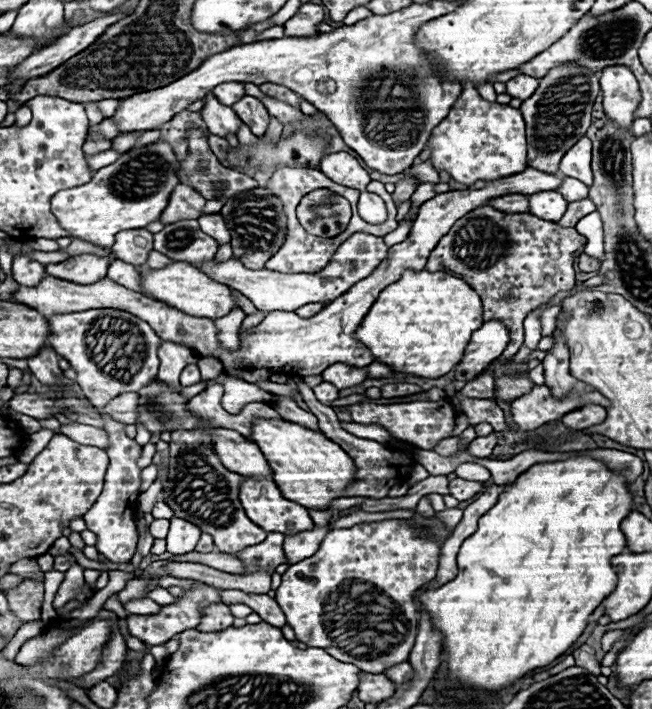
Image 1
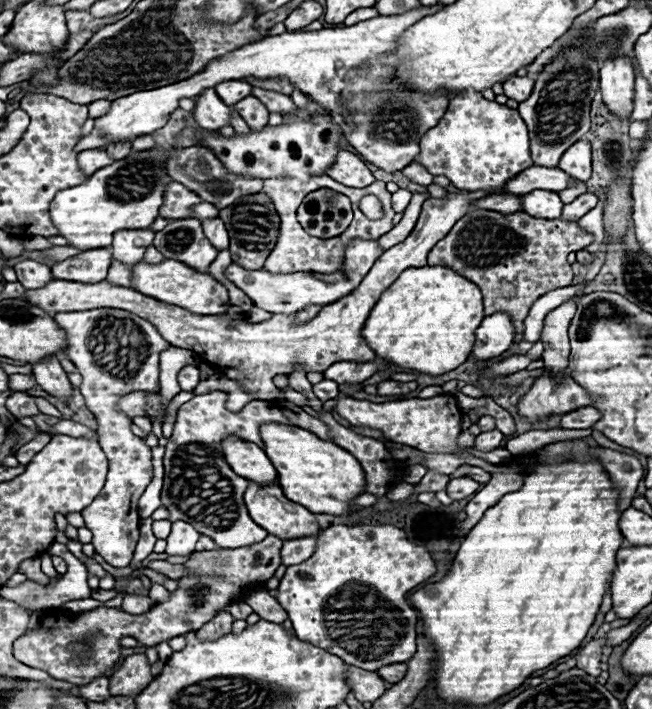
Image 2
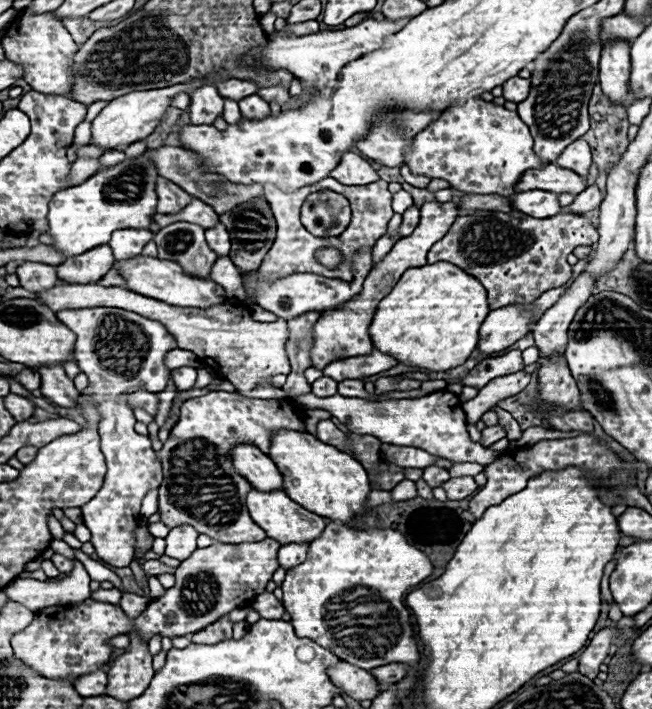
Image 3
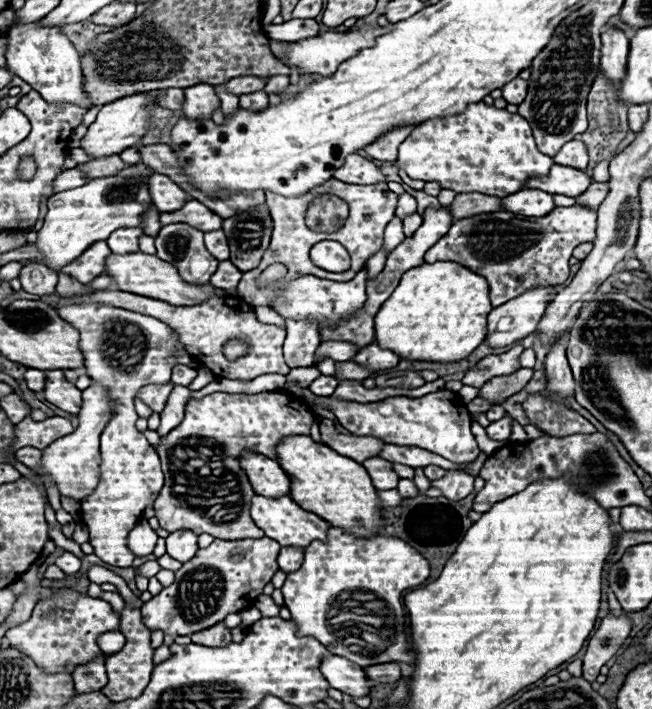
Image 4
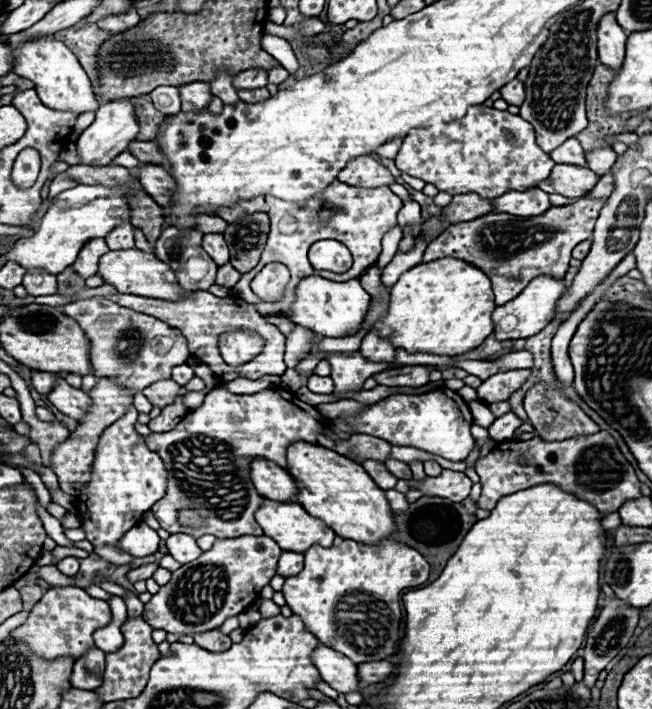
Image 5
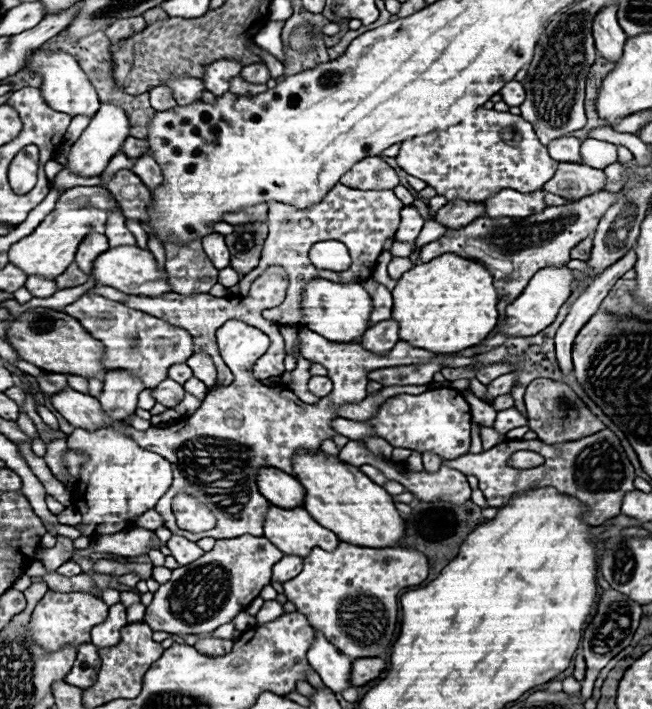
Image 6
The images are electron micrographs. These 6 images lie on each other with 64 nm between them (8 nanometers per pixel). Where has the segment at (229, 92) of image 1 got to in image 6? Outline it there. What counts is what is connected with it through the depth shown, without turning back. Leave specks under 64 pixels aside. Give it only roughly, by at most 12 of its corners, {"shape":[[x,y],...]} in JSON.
{"shape":[[264,62],[244,66],[246,82],[266,84],[270,70]]}

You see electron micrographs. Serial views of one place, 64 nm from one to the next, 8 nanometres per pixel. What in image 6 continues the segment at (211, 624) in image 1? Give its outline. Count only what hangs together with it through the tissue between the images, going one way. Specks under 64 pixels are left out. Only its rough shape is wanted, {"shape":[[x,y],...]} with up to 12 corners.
{"shape":[[202,638],[194,648],[206,656],[224,656],[232,640]]}

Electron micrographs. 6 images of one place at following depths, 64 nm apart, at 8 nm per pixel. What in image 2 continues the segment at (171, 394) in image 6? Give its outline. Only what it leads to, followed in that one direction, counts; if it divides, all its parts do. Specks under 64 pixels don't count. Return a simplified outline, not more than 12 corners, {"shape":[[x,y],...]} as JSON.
{"shape":[[130,392],[118,408],[130,418],[146,414],[148,398],[144,392]]}

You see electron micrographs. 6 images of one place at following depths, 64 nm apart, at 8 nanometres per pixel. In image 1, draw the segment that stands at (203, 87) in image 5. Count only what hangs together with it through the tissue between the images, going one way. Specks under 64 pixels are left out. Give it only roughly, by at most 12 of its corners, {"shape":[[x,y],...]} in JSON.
{"shape":[[214,94],[200,110],[210,134],[238,132],[240,118]]}

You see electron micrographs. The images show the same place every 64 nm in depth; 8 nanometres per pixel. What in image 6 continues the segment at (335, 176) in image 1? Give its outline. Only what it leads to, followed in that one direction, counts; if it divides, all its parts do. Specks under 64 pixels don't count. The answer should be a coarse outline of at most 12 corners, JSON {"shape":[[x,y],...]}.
{"shape":[[380,156],[356,162],[342,184],[358,190],[394,190],[396,170]]}

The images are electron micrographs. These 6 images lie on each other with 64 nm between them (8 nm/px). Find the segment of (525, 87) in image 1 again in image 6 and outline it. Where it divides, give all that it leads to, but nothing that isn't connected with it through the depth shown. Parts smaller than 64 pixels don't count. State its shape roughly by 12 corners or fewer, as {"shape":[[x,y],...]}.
{"shape":[[508,82],[498,94],[508,106],[524,102],[522,84]]}

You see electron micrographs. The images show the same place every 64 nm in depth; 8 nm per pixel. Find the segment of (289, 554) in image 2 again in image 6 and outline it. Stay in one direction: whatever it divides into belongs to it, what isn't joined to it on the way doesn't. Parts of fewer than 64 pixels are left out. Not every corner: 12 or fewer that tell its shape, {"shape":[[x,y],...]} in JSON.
{"shape":[[284,556],[272,570],[272,582],[284,584],[302,572],[302,558]]}

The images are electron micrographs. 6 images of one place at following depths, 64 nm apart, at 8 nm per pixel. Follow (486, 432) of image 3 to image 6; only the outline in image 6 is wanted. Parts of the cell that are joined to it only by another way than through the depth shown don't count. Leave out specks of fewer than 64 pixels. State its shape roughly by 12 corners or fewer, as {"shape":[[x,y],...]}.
{"shape":[[514,406],[500,410],[494,428],[506,434],[526,426],[526,418]]}

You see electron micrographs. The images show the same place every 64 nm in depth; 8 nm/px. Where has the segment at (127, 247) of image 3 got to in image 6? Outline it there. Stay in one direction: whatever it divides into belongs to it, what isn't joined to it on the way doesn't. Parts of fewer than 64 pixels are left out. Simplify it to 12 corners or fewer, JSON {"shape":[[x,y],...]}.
{"shape":[[114,210],[106,222],[110,246],[132,246],[126,218]]}

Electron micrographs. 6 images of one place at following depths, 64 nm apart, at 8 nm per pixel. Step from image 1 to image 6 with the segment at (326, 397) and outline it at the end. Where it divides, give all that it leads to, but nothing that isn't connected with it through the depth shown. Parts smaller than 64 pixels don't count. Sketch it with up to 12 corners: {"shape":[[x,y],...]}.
{"shape":[[312,376],[310,394],[330,394],[332,382],[326,376]]}

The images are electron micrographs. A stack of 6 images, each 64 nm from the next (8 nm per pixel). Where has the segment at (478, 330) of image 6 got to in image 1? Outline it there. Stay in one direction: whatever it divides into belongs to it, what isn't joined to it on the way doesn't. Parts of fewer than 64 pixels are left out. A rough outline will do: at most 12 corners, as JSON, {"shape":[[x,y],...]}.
{"shape":[[406,270],[356,338],[376,362],[440,378],[482,326],[444,270]]}

